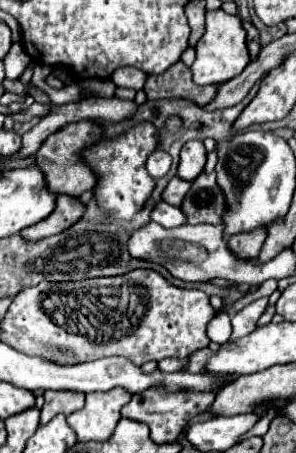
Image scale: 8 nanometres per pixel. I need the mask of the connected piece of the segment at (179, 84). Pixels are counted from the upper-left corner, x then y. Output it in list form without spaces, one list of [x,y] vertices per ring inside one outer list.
[[[175,62],[171,68],[167,68],[163,74],[149,74],[145,80],[145,94],[149,100],[155,98],[189,98],[201,106],[209,104],[215,98],[217,84],[211,84],[207,88],[197,86],[191,80],[191,70],[183,62]]]

